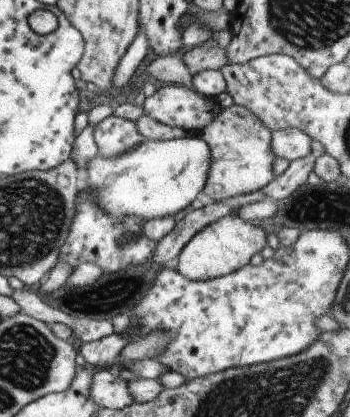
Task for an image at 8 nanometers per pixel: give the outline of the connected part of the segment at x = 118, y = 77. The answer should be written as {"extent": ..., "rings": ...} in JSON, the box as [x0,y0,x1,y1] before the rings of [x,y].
{"extent":[113,31,151,86],"rings":[[[138,31],[135,40],[133,40],[127,52],[125,52],[125,56],[121,58],[121,62],[115,68],[113,86],[125,86],[131,80],[131,76],[139,70],[139,66],[143,64],[143,60],[147,58],[149,50],[151,48],[149,48],[149,42],[147,42],[145,32]]]}

